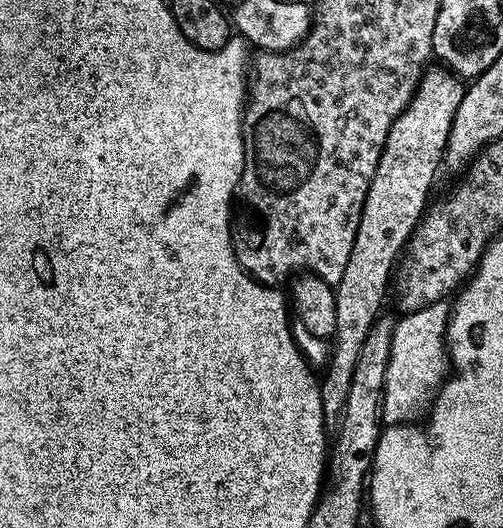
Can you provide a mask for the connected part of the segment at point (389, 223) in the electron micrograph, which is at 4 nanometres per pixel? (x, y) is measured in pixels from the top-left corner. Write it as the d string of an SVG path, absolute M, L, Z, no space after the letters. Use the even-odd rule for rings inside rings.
M445 67L432 68L425 68L410 103L401 111L398 119L394 119L390 127L390 135L386 135L386 143L382 147L382 155L374 171L374 179L370 179L362 215L358 219L358 235L354 235L354 251L350 251L346 271L342 271L342 279L334 286L337 329L330 345L331 357L319 378L324 428L332 435L340 432L340 420L346 407L346 395L350 395L350 379L354 376L354 366L358 364L358 354L362 351L362 343L366 343L366 335L370 335L377 317L381 316L383 309L380 308L384 305L384 292L387 289L389 292L398 258L403 254L405 245L412 238L412 232L416 230L416 224L424 216L430 204L428 192L436 181L436 172L441 172L444 152L450 137L450 127L454 123L454 115L458 115L458 103L462 103L464 98L466 85L460 77Z

